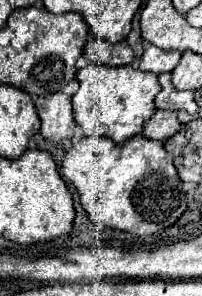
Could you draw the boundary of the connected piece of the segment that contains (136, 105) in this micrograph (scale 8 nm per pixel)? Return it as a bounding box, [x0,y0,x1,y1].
[72,63,160,143]

